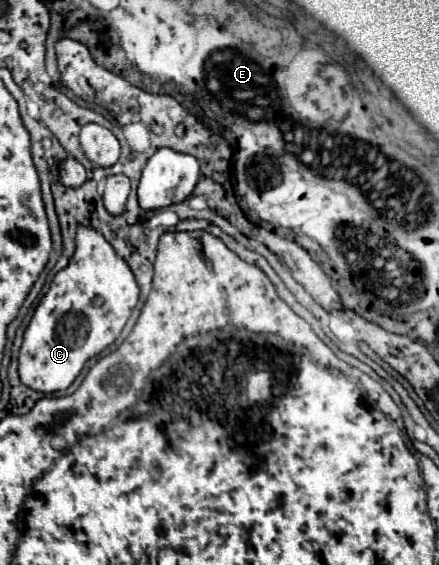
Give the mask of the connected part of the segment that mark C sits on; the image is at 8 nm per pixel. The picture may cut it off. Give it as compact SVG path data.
M79 226L75 246L69 264L55 274L49 292L35 308L19 350L21 382L45 394L69 388L85 362L117 340L139 300L135 274L101 232Z

